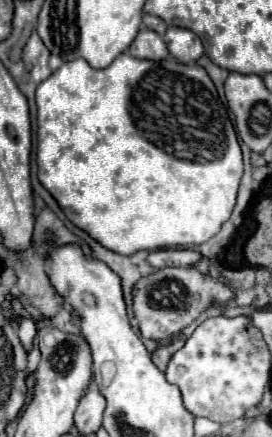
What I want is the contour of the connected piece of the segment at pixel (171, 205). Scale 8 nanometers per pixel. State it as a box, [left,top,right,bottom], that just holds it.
[36,53,242,255]

